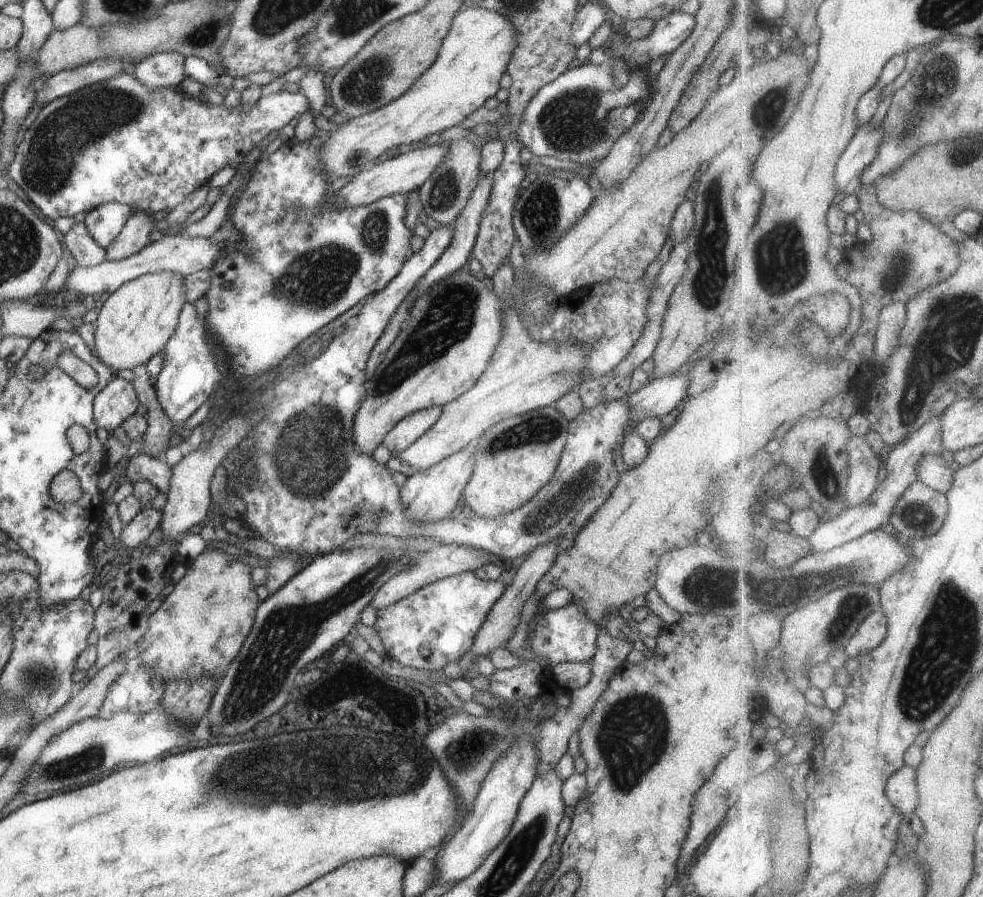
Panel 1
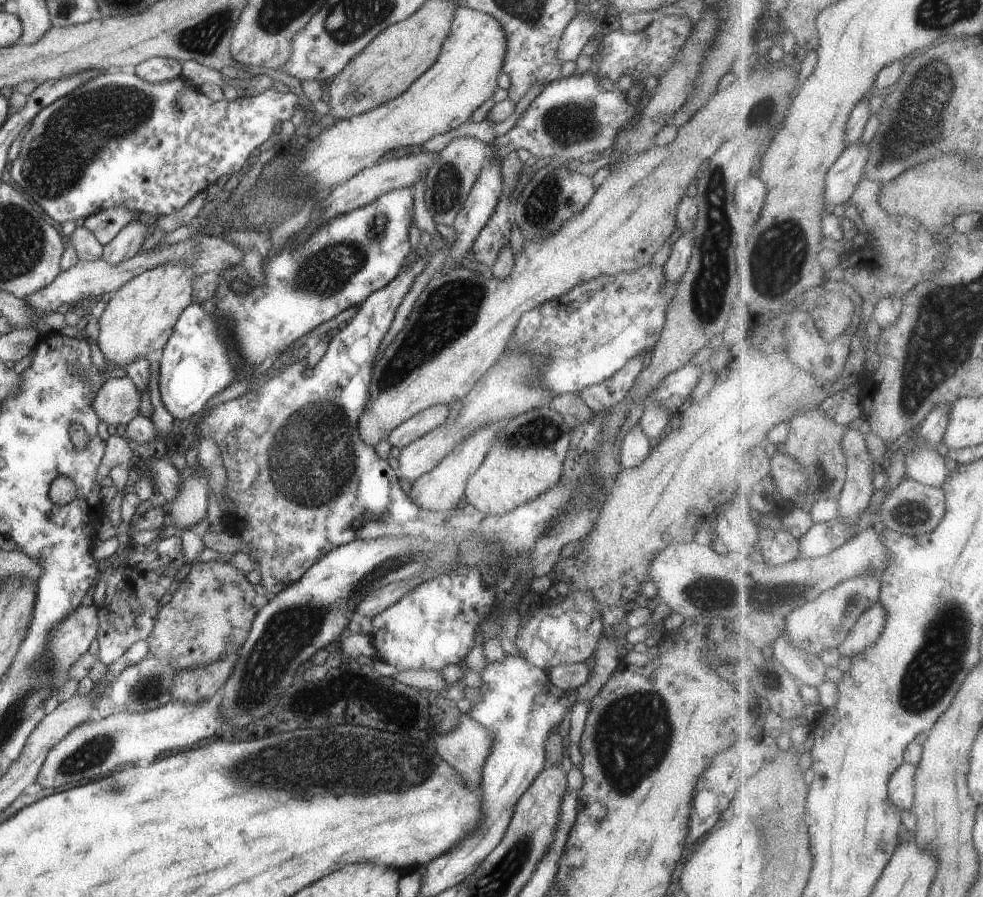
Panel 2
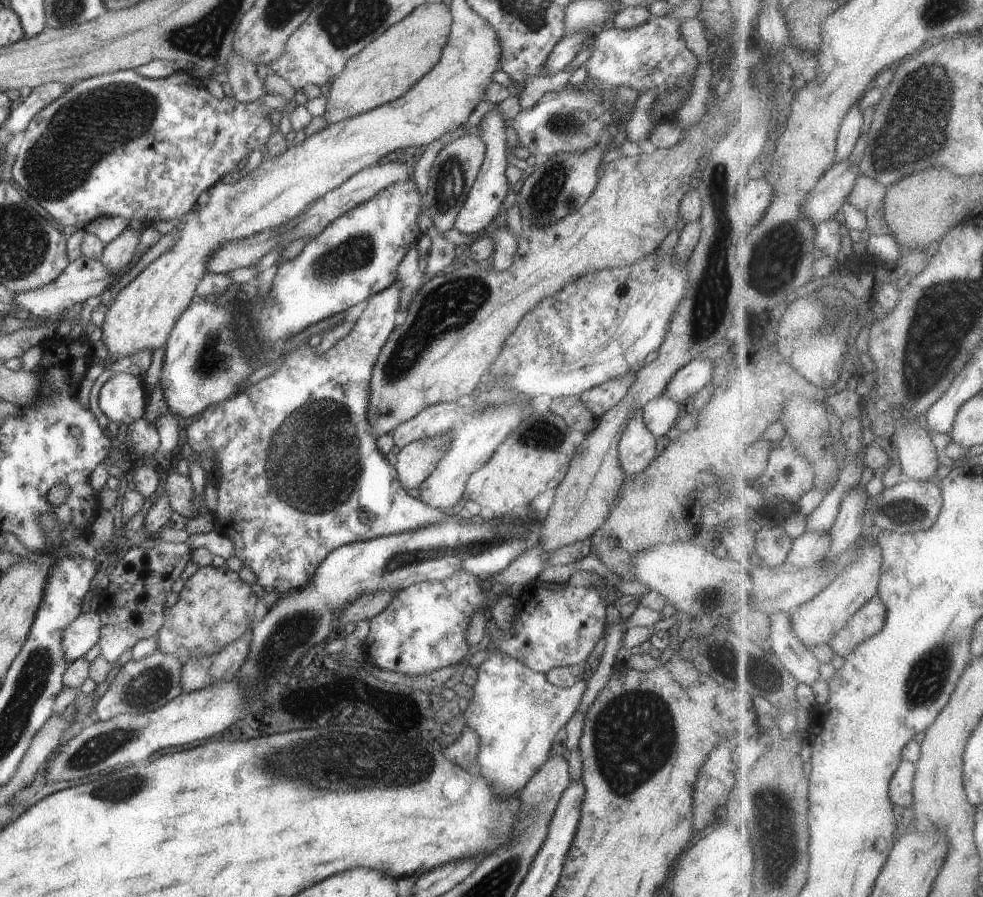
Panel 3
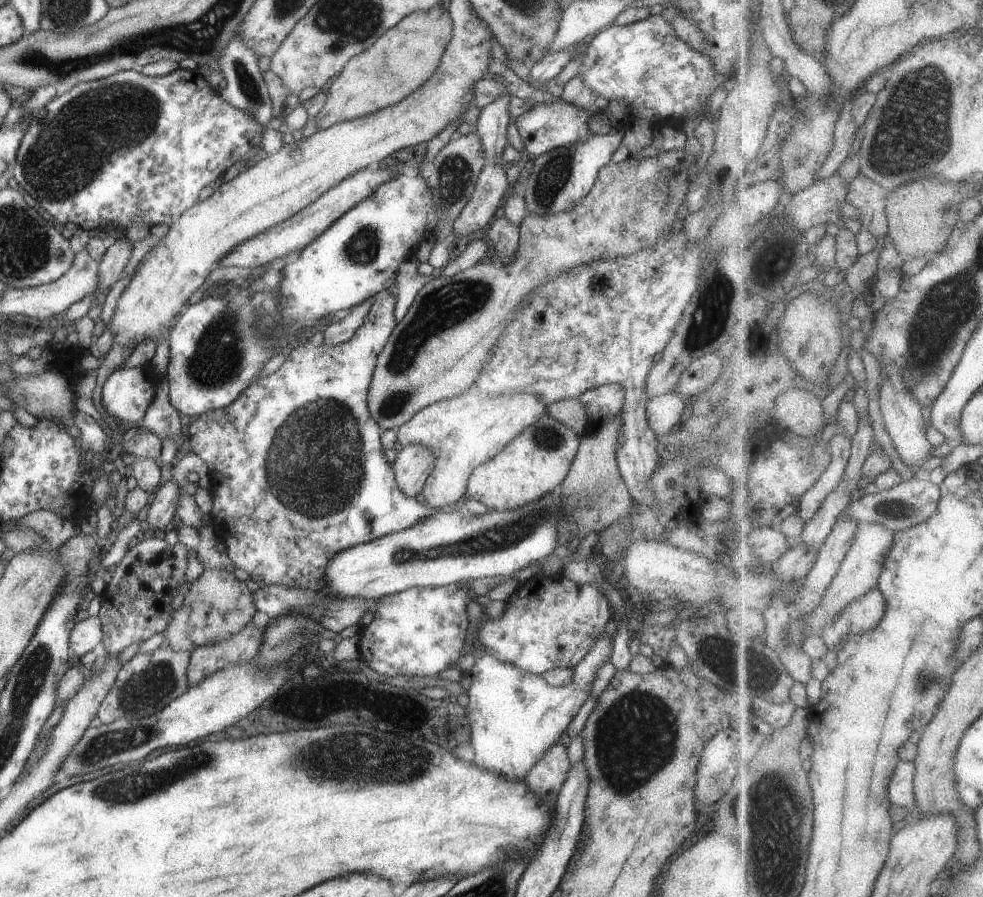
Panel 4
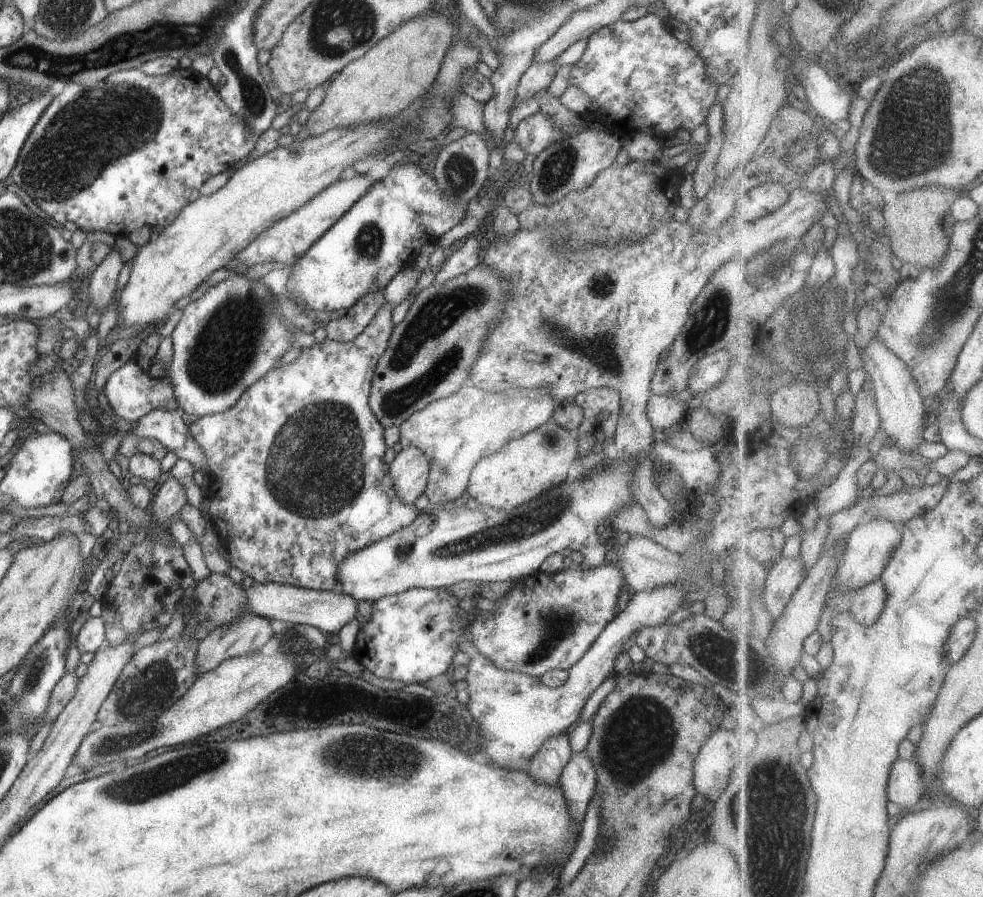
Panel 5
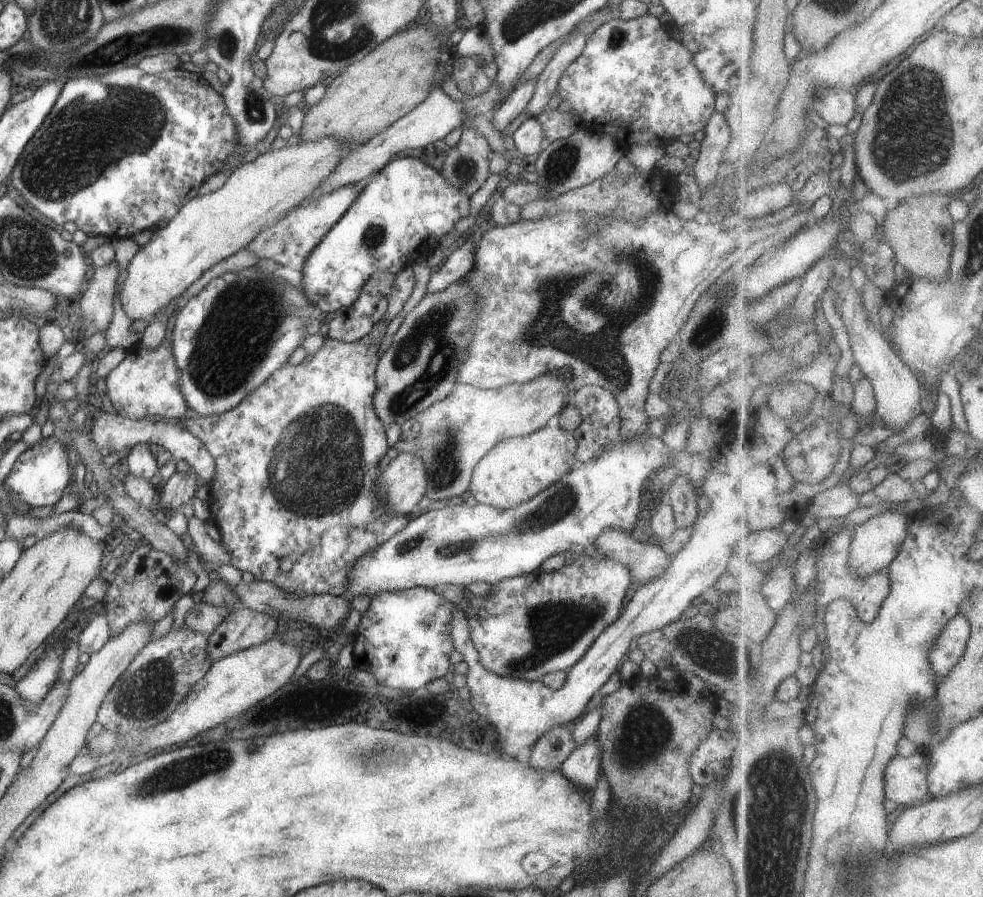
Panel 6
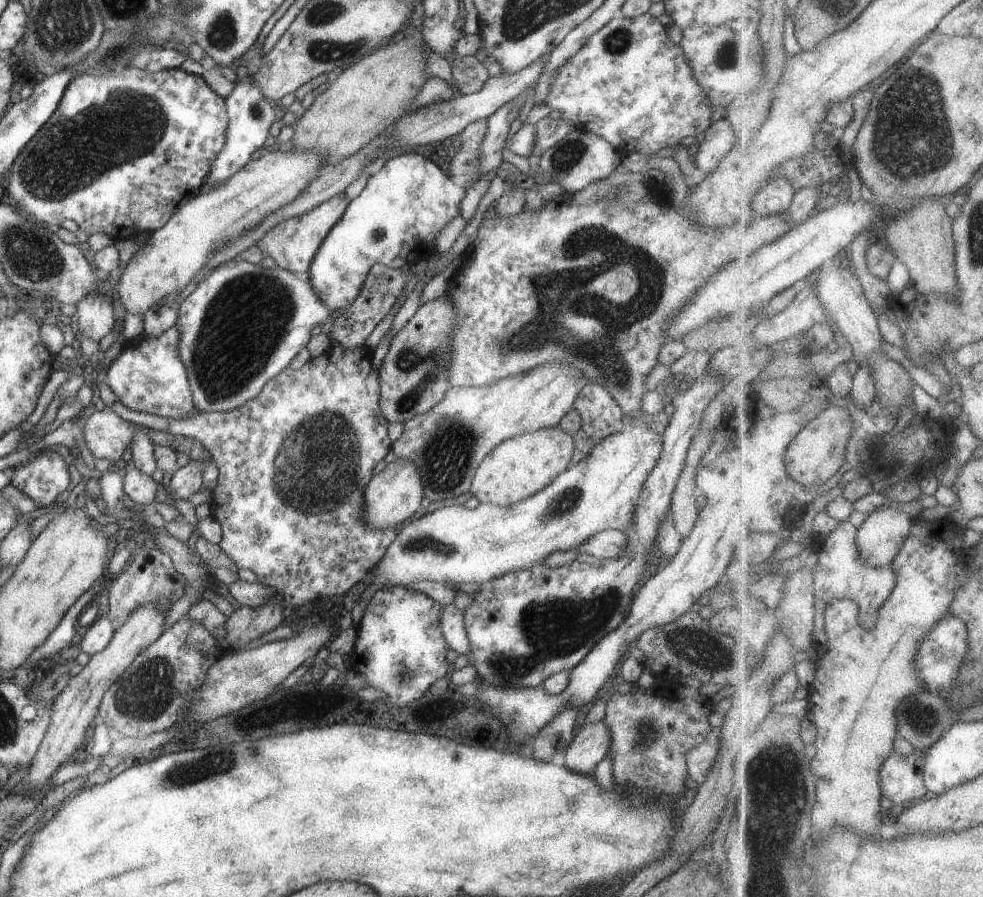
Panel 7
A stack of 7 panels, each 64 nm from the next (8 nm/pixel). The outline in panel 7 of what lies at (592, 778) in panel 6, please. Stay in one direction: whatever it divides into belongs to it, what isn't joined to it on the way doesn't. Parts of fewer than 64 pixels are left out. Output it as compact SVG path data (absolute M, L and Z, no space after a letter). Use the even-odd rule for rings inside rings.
M602 721L591 725L585 722L565 752L564 767L592 779L596 766L607 756L608 742L609 732Z

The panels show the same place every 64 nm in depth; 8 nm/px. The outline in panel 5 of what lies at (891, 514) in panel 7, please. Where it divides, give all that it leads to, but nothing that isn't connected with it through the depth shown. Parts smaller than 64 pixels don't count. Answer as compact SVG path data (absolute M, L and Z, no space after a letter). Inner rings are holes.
M876 519L869 523L858 525L858 528L851 533L843 563L837 572L839 582L846 591L863 589L883 576L895 550L902 542L903 528L902 525L893 523L888 519Z

